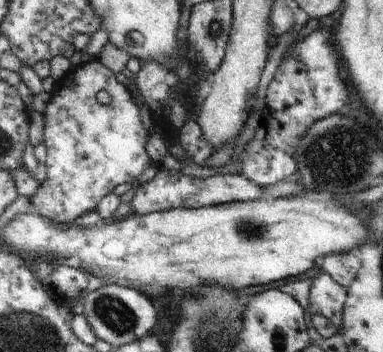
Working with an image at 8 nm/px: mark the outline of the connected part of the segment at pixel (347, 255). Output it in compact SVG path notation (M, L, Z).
M334 252L328 256L322 256L314 262L320 270L326 270L340 286L347 289L358 280L361 262L351 252Z

